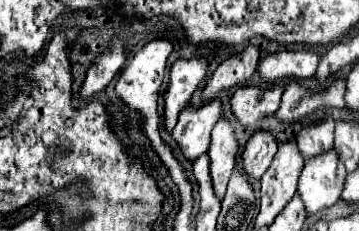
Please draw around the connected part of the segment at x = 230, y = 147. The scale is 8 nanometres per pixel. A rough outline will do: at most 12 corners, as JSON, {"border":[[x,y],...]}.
{"border":[[220,118],[208,148],[216,198],[224,198],[238,142]]}

